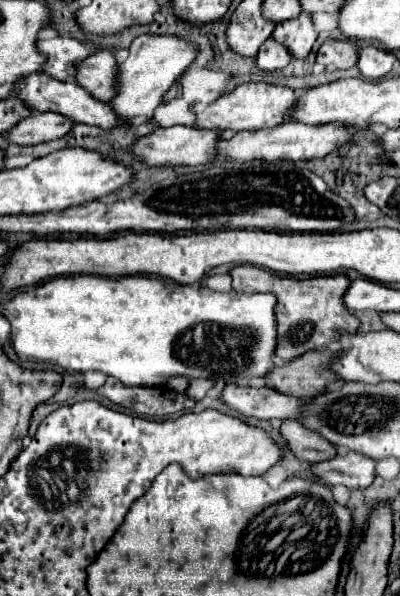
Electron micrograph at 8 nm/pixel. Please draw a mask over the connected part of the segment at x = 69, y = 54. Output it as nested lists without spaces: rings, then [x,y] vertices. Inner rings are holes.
[[[45,26],[38,34],[41,52],[45,52],[47,62],[43,72],[55,80],[73,80],[77,74],[77,64],[83,62],[87,56],[97,52],[99,48],[93,42],[81,42],[69,36],[58,36],[58,31],[53,27]],[[56,37],[57,38],[54,38]]]

